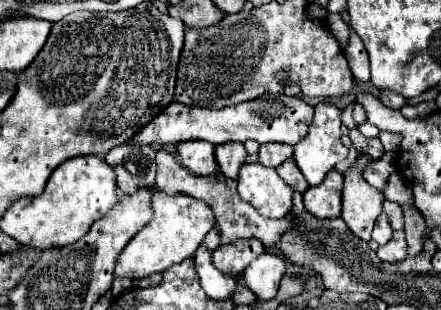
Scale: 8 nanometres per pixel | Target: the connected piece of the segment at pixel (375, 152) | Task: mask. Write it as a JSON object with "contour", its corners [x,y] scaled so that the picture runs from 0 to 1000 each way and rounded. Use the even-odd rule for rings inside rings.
{"contour":[[[810,413],[791,419],[791,445],[796,445],[800,471],[805,471],[805,477],[810,477],[819,497],[841,503],[846,516],[859,516],[859,510],[868,503],[868,471],[864,471],[864,458],[828,445],[828,439],[823,439],[823,432],[819,432]]]}

